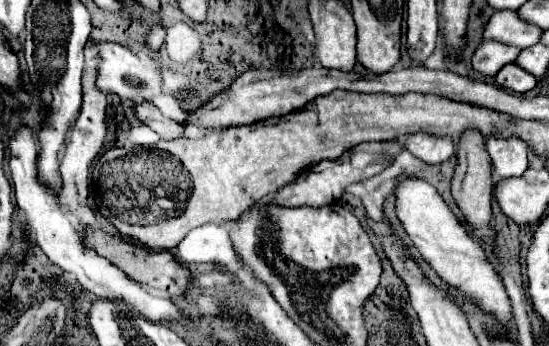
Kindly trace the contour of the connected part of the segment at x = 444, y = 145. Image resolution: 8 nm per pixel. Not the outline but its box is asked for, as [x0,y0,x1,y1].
[405,132,455,164]

